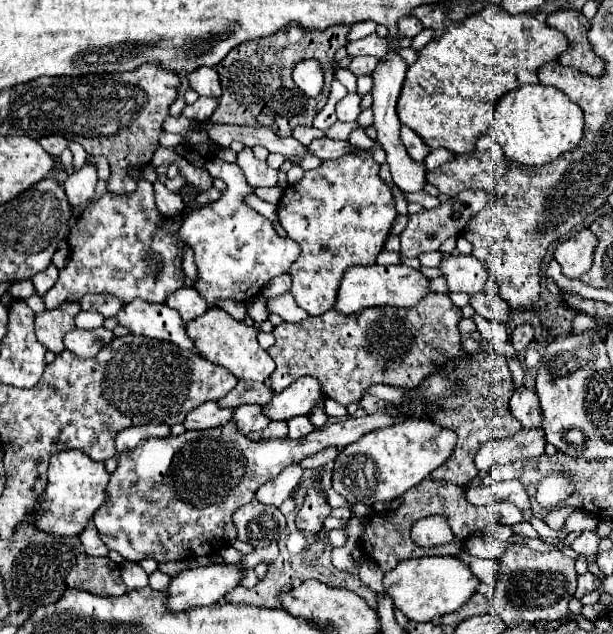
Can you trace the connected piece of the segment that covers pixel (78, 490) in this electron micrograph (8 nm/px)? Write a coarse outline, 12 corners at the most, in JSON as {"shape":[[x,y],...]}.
{"shape":[[83,451],[51,457],[31,509],[43,533],[79,535],[109,473]]}

